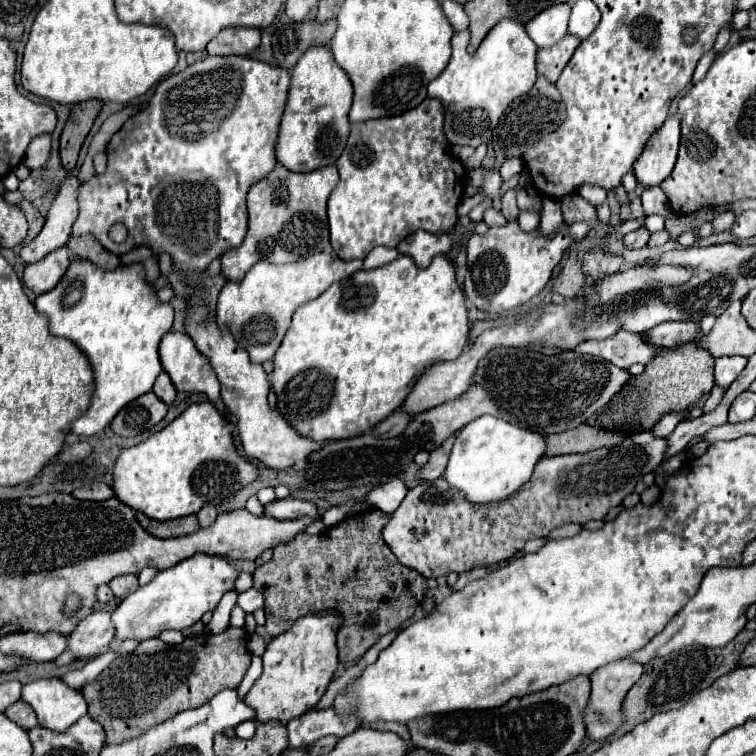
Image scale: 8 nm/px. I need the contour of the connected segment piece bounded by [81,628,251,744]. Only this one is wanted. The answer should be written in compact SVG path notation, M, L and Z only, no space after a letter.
M227 628L223 634L213 636L189 636L179 644L165 644L159 638L151 638L141 642L133 652L119 654L109 668L85 684L81 692L87 698L89 716L105 728L105 742L119 744L137 738L183 710L203 706L223 688L237 688L249 664L251 654L243 628Z

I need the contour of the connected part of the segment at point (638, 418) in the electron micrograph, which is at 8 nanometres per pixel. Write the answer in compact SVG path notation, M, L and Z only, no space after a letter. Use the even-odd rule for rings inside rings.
M691 342L677 348L657 348L655 358L645 366L643 374L633 376L631 382L607 406L603 406L603 410L599 410L601 416L595 414L587 422L591 426L603 424L607 430L617 430L619 424L619 430L629 434L651 430L651 426L655 426L663 414L691 408L703 396L707 396L713 386L713 356L705 348Z

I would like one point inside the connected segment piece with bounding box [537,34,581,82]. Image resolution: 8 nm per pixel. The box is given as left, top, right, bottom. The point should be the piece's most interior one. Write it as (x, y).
(550, 61)

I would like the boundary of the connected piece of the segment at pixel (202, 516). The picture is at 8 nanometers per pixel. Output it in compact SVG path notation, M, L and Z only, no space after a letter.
M203 506L199 512L197 512L197 522L199 526L211 526L217 518L217 510L215 506Z

